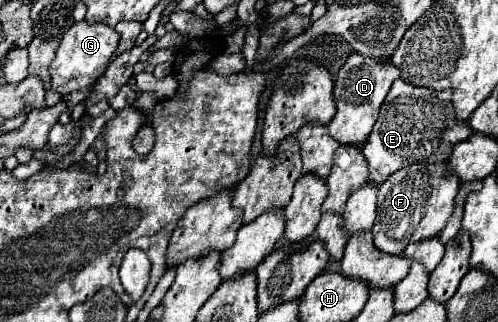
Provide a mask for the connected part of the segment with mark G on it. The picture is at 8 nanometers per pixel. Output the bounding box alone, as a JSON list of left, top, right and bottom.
[50,22,120,96]

